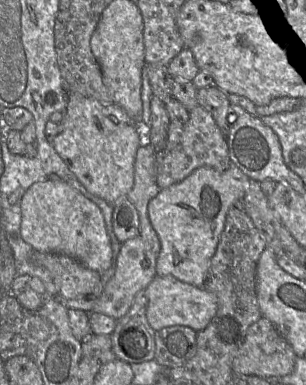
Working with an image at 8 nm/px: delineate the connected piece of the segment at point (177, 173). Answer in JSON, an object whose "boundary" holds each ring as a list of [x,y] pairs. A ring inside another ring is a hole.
{"boundary":[[[200,105],[188,111],[189,120],[182,127],[170,122],[166,146],[156,153],[156,176],[160,190],[181,182],[198,168],[208,167],[223,172],[230,165],[227,142],[212,115]]]}

